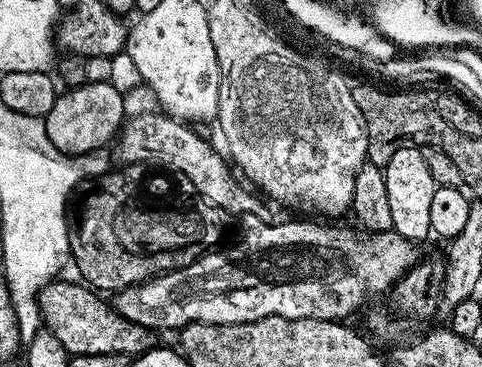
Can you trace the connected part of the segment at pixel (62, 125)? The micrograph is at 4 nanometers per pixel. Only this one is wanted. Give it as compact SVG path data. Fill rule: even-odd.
M85 82L81 87L71 87L58 94L55 105L51 105L51 109L43 116L47 137L55 149L67 156L76 157L100 152L104 143L109 143L112 139L114 142L127 116L122 88L113 86L112 82Z

